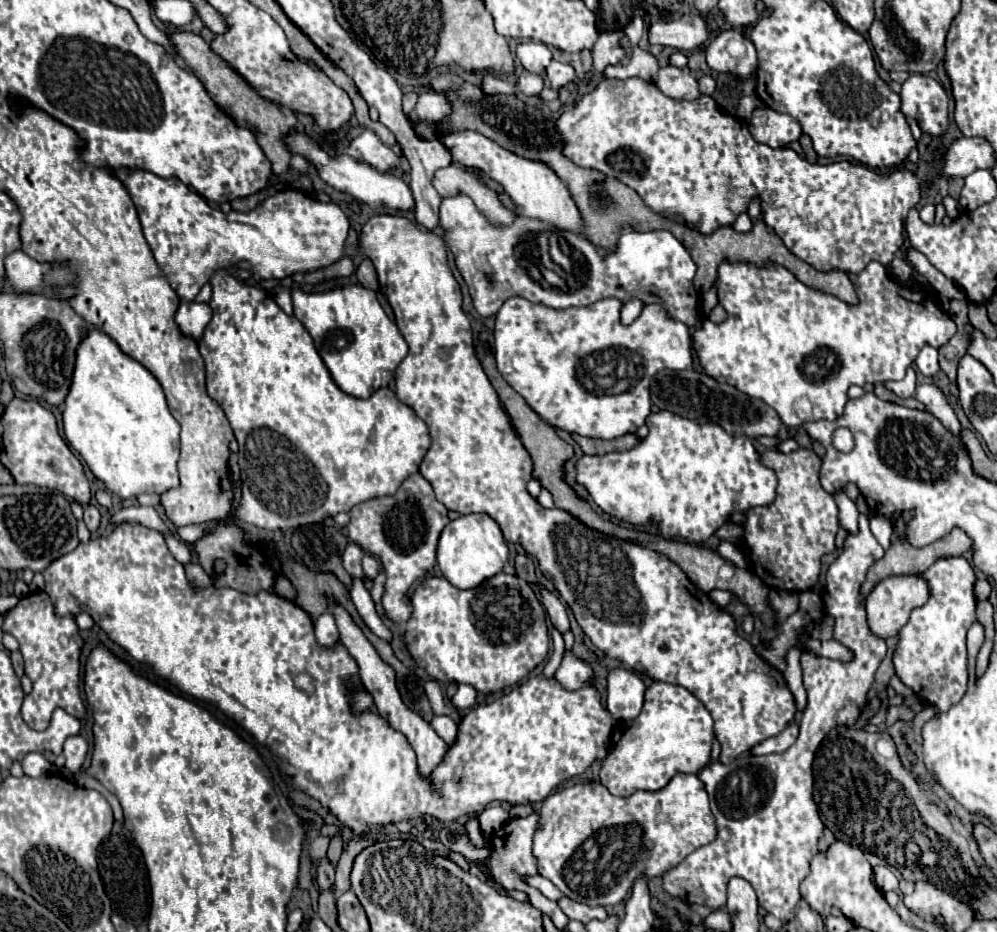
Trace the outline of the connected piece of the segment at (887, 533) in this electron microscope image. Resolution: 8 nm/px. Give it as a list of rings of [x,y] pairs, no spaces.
[[[872,516],[870,518],[870,528],[872,528],[872,533],[879,544],[884,550],[887,550],[891,545],[891,536],[893,534],[891,521],[887,518],[882,518],[882,516]]]

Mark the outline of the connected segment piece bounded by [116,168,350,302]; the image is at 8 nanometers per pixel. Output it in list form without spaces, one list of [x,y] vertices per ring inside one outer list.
[[[120,168],[120,170],[116,170],[116,178],[124,184],[124,188],[128,190],[128,194],[130,194],[130,198],[134,200],[134,204],[136,204],[136,210],[138,210],[138,216],[140,216],[140,222],[142,222],[142,228],[144,228],[144,236],[146,236],[146,240],[148,240],[148,244],[150,244],[150,248],[152,248],[152,252],[154,252],[154,258],[156,258],[156,262],[158,262],[158,266],[162,268],[162,272],[164,272],[164,276],[168,278],[168,282],[170,282],[170,286],[176,290],[176,294],[182,298],[182,300],[194,300],[194,296],[202,290],[202,286],[210,280],[210,276],[212,276],[212,272],[216,272],[216,270],[226,269],[229,265],[235,265],[240,260],[248,260],[250,264],[252,264],[252,272],[254,272],[254,276],[256,276],[256,280],[282,280],[282,278],[286,278],[286,276],[292,276],[292,274],[296,274],[296,272],[312,272],[312,270],[316,270],[316,268],[324,268],[324,266],[328,266],[328,264],[334,264],[336,260],[340,260],[342,258],[342,254],[344,254],[344,240],[346,240],[346,236],[348,236],[348,218],[346,218],[346,214],[342,212],[342,208],[336,204],[336,202],[320,202],[320,200],[316,200],[314,196],[310,196],[310,194],[304,194],[304,192],[300,192],[300,190],[294,190],[294,188],[286,188],[286,190],[280,190],[280,192],[276,192],[274,196],[270,196],[270,198],[266,198],[266,200],[262,200],[254,210],[250,210],[250,212],[236,212],[236,210],[232,210],[232,212],[228,212],[228,214],[224,214],[222,210],[216,210],[216,208],[212,208],[198,192],[194,192],[190,186],[186,186],[184,182],[180,182],[180,180],[176,180],[176,178],[160,178],[160,176],[156,176],[156,174],[152,174],[152,172],[148,172],[148,170],[126,170],[126,168]]]

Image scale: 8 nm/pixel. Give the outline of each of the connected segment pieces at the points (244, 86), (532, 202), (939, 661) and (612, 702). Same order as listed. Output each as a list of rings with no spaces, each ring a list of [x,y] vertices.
[[[174,32],[172,42],[180,54],[180,58],[184,60],[186,68],[190,68],[206,86],[208,94],[212,96],[212,100],[240,126],[248,128],[254,136],[256,142],[260,144],[260,148],[264,150],[266,158],[272,162],[272,172],[274,174],[282,174],[284,170],[288,170],[290,166],[290,152],[284,148],[284,144],[280,142],[280,136],[290,132],[294,126],[298,126],[298,118],[292,114],[292,110],[284,108],[282,104],[276,104],[272,100],[262,98],[256,88],[252,88],[226,60],[222,60],[216,52],[212,52],[210,44],[204,42],[200,36],[192,34],[192,32]]]
[[[472,130],[444,134],[442,144],[450,150],[452,160],[456,164],[466,166],[466,168],[478,168],[490,180],[498,182],[504,188],[504,192],[518,204],[516,214],[528,216],[528,218],[536,218],[536,220],[548,222],[548,224],[552,224],[556,228],[570,230],[570,232],[576,232],[576,234],[580,232],[580,228],[582,228],[580,212],[578,212],[578,208],[576,208],[566,184],[546,164],[524,160],[522,156],[516,156],[516,154],[504,150],[496,142],[488,140],[482,134],[476,134]]]
[[[960,556],[942,558],[924,572],[924,578],[930,584],[930,600],[922,608],[914,608],[908,624],[900,630],[894,668],[896,676],[922,702],[946,712],[964,696],[968,682],[966,632],[976,620],[974,570],[970,562]]]
[[[616,668],[608,676],[608,710],[616,720],[634,720],[644,706],[646,686],[628,670]]]

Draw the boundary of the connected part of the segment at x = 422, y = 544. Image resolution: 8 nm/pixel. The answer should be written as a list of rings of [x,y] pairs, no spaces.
[[[416,472],[402,482],[396,494],[360,502],[348,514],[348,538],[368,554],[380,558],[386,570],[388,580],[382,596],[384,614],[396,624],[408,622],[412,604],[406,600],[406,594],[410,586],[424,578],[436,564],[438,538],[442,528],[450,522],[446,506],[436,500],[430,482]]]

